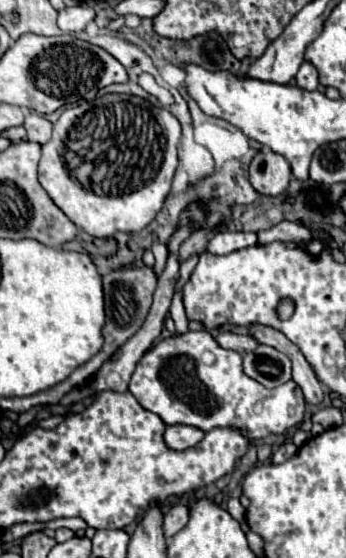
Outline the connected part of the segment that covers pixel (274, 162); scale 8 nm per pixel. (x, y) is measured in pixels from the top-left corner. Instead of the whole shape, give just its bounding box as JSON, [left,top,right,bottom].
[249,148,291,196]

